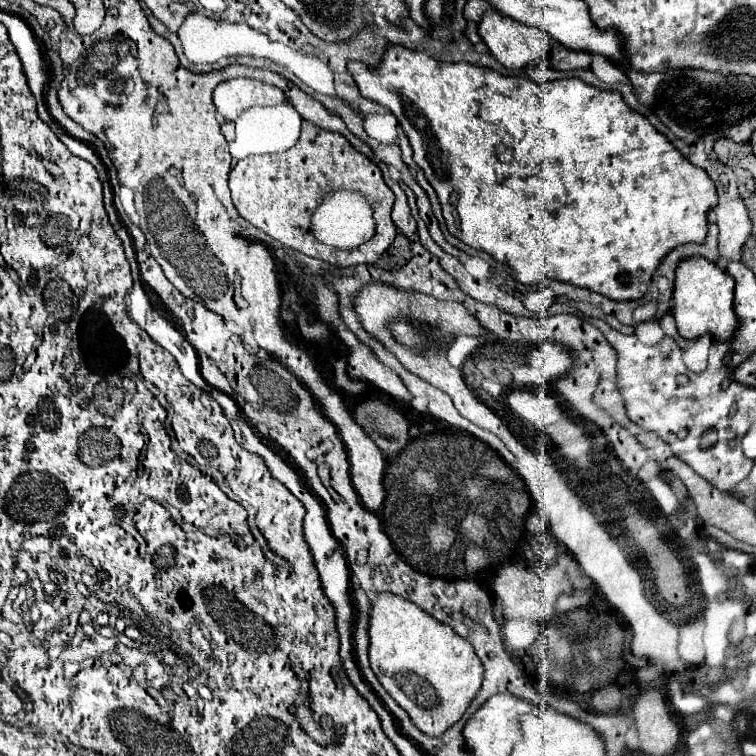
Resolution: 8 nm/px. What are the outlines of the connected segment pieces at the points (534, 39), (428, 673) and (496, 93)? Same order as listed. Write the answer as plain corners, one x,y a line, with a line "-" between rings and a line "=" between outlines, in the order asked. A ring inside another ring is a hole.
489,10
485,12
483,20
479,22
479,34
485,42
485,46
489,48
489,52
495,56
495,60
499,64
503,64
505,68
525,68
531,64
537,66
545,66
545,60
549,58
549,50
551,50
551,38
547,36
547,32
533,28
533,26
523,26
511,18
505,18
503,14
=
379,592
371,600
367,634
371,670
423,734
441,736
465,714
483,680
483,666
467,640
391,592
=
389,46
387,52
385,52
385,56
383,56
383,60
381,60
381,64
379,64
377,68
367,68
367,66
361,64
361,62
351,62
351,64
349,64
349,72
353,74
353,80
355,80
357,88
359,88
359,92
361,92
363,96
367,96
369,100
375,100
375,102
387,106
387,108
395,114
395,118
399,120
399,124
401,124
401,128
405,130
405,134
409,136
409,142
411,142
411,148
413,148
413,160
421,166
421,170
425,172
425,178
429,180
429,184
433,186
433,190
435,190
437,196
439,196
439,202
441,202
441,208
443,208
443,218
445,218
445,224
447,224
449,234
453,234
455,238
459,238
461,242
465,242
467,246
475,248
475,250
487,252
493,260
497,260
497,262
509,266
509,270
513,272
513,276
515,276
519,282
523,282
523,284
529,284
529,282
531,282
531,284
537,284
537,282
545,282
547,278
551,278
551,280
561,280
561,282
567,282
567,284
573,284
573,286
579,286
579,288
587,288
587,290
591,290
591,292
597,292
597,294
603,294
603,296
611,298
611,300
641,300
641,298
651,290
651,280
653,280
655,270
659,268
659,264
663,262
663,258
665,258
673,248
677,248
677,246
681,246
681,244
691,244
691,242
695,242
695,244
703,244
703,242
705,242
705,236
707,236
707,214
709,214
709,210
715,208
715,204
717,204
717,200
719,200
719,198
717,198
717,190
715,190
715,186
713,186
713,180
707,176
707,172
703,172
703,168
695,168
687,158
683,158
683,154
681,154
663,134
659,134
659,132
651,126
651,122
649,122
647,118
643,118
643,116
637,114
637,112
631,112
631,108
627,108
627,104
623,104
623,96
621,96
619,92
615,92
615,90
599,90
599,88
595,88
595,86
585,84
585,82
579,80
579,78
555,80
555,82
547,82
539,85
535,84
533,80
527,80
527,78
507,78
507,76
501,76
499,72
493,72
493,70
489,70
489,68
471,66
471,64
467,64
467,62
447,64
447,62
441,62
441,60
435,60
435,58
427,56
425,52
407,50
407,48
403,48
403,46

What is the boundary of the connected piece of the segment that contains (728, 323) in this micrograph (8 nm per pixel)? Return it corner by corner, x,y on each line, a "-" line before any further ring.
691,256
679,264
679,272
675,274
675,292
673,292
673,316
677,320
677,330
681,338
695,340
703,334
711,334
717,342
729,342
739,328
739,318
733,308
735,282
723,272
717,264

